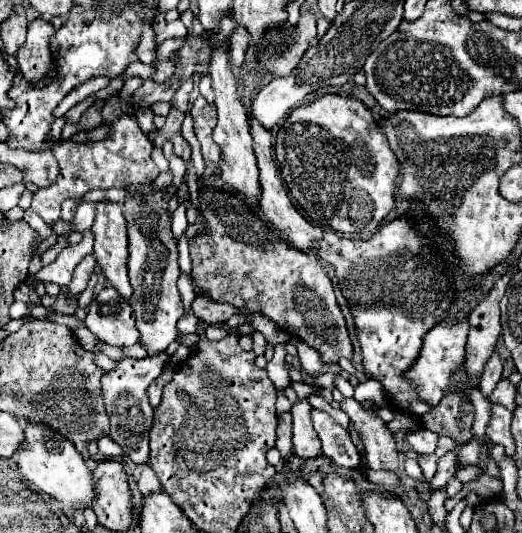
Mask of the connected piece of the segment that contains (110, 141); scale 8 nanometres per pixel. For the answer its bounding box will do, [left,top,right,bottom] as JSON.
[32,114,160,226]

